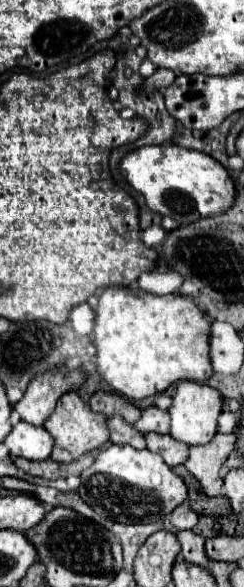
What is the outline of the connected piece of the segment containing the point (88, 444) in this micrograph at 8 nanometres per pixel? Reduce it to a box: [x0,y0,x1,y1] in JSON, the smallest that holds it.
[45,391,109,463]

